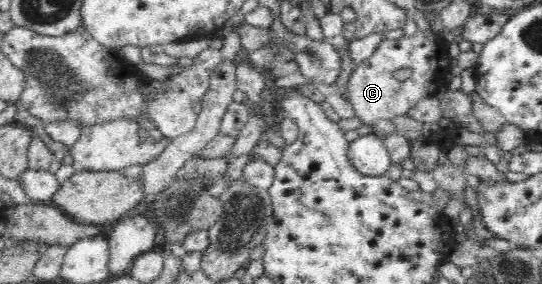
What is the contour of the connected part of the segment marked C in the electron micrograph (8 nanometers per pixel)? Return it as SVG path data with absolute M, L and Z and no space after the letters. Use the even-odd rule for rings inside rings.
M418 30L413 36L403 35L398 39L385 37L379 44L379 48L367 60L361 61L351 74L351 78L349 78L349 101L353 105L355 116L363 122L363 125L371 126L371 135L375 135L384 141L387 136L396 132L393 118L405 115L421 100L436 95L441 88L447 87L447 74L451 69L452 58L447 53L449 43L442 38L441 34L437 35L438 37L435 40L431 40L433 36L427 36L425 32ZM403 68L411 69L412 75L399 81L394 77L394 72Z

